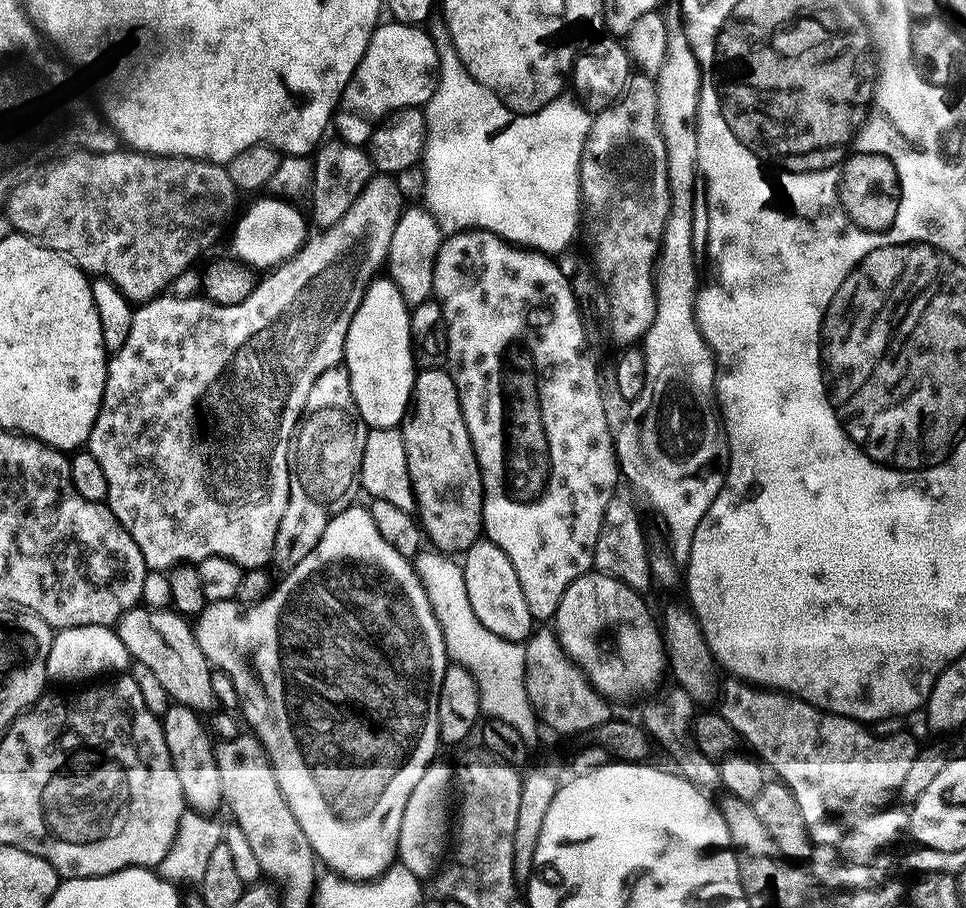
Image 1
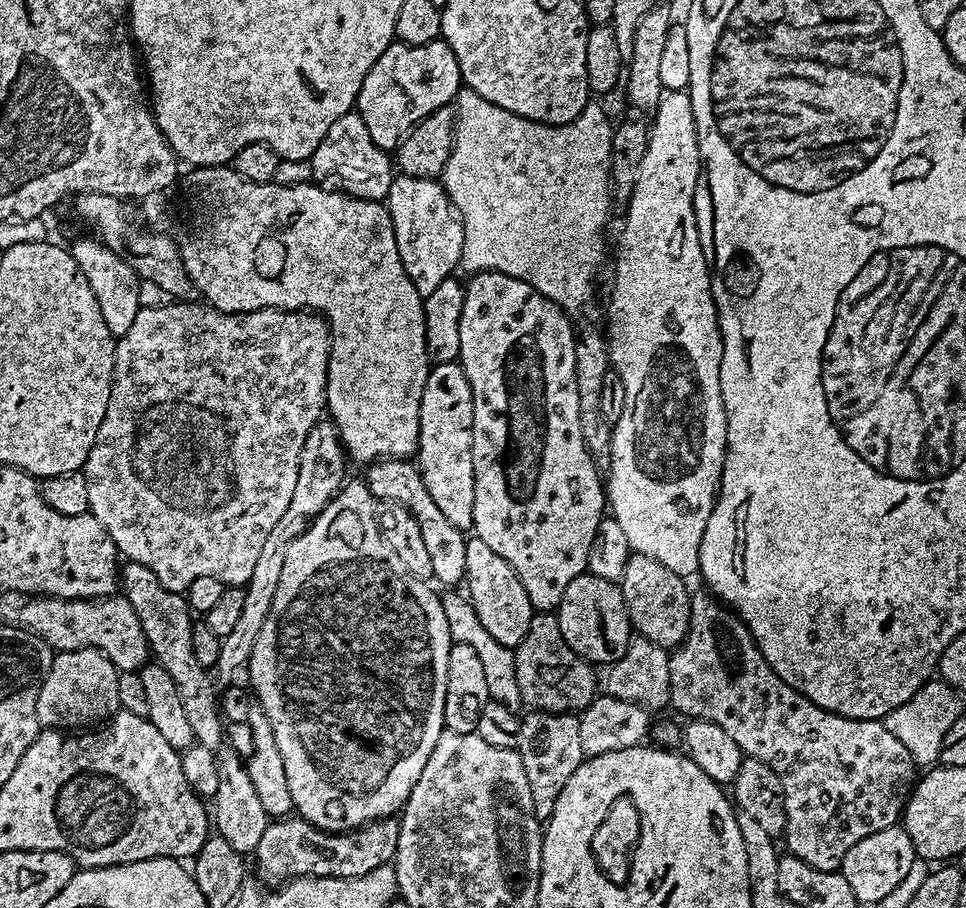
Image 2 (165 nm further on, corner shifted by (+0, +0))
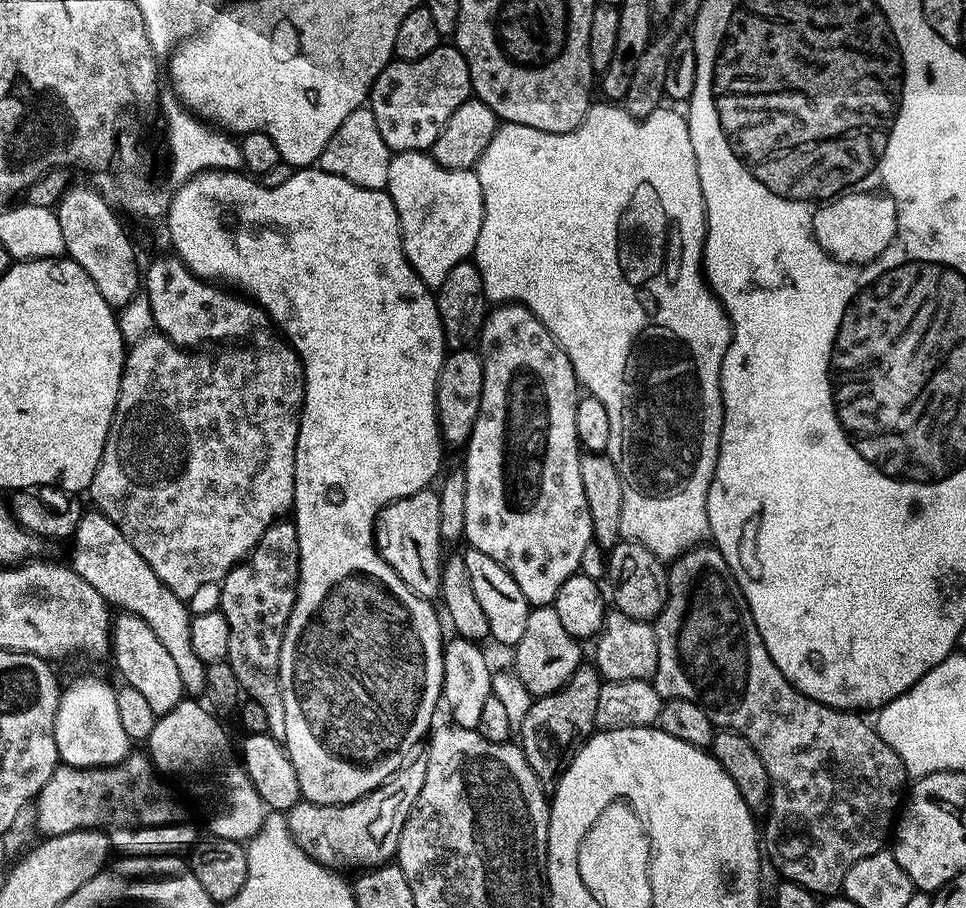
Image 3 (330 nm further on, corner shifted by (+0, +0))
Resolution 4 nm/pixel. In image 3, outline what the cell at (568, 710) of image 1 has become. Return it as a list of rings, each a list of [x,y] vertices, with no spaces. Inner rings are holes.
[[[533,607],[526,618],[526,630],[519,642],[514,645],[514,671],[534,698],[557,692],[582,663],[580,644],[581,641],[570,635],[566,626],[562,626],[555,607]]]

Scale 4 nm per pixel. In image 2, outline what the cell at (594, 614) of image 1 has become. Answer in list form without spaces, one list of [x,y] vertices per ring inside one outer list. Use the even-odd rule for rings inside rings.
[[[591,574],[574,578],[574,582],[566,586],[566,594],[562,594],[558,615],[562,638],[566,638],[568,645],[578,655],[596,666],[607,666],[622,658],[634,635],[632,623],[628,621],[626,602],[620,593],[620,585],[615,580]]]

